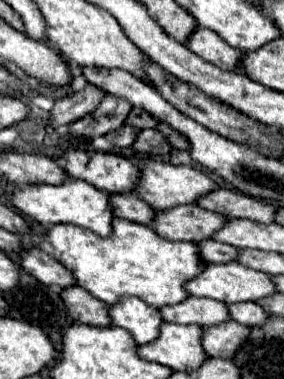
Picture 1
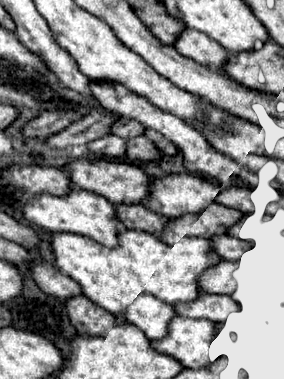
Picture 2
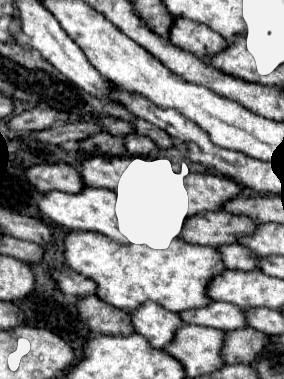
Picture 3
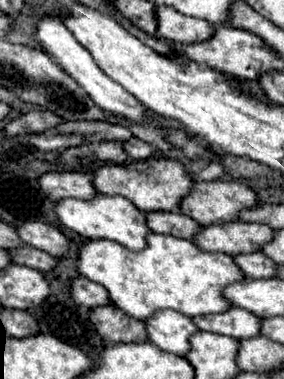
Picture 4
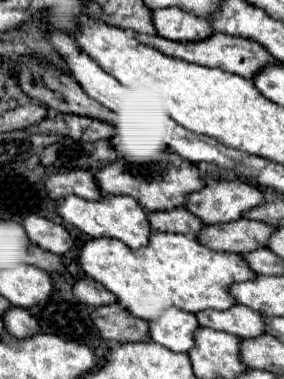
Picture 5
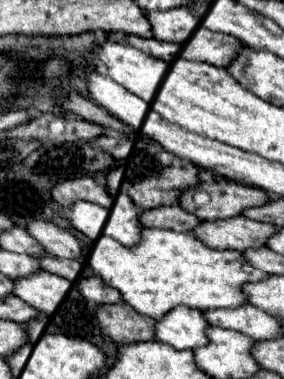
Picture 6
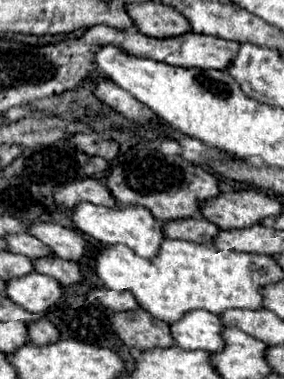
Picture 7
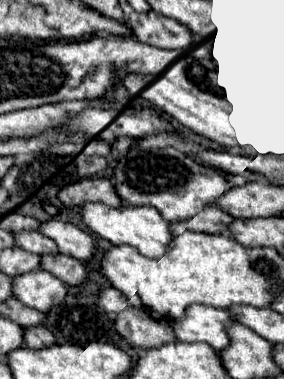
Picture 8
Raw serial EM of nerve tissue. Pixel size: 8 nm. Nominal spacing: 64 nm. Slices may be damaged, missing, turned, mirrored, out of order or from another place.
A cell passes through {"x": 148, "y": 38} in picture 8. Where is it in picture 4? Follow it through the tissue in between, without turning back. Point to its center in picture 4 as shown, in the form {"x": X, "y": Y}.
{"x": 173, "y": 26}

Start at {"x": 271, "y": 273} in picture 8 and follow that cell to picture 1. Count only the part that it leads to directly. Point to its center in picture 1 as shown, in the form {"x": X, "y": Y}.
{"x": 136, "y": 262}

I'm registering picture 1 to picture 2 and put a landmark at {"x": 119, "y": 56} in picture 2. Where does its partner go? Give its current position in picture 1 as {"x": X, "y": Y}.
{"x": 122, "y": 50}

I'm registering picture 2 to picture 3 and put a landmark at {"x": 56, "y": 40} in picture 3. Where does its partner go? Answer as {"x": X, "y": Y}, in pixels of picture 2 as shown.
{"x": 53, "y": 46}

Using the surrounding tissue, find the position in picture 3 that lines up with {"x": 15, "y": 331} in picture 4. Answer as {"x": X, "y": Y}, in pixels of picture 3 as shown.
{"x": 9, "y": 326}

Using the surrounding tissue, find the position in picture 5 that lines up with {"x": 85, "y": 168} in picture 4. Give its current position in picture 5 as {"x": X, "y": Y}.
{"x": 79, "y": 163}

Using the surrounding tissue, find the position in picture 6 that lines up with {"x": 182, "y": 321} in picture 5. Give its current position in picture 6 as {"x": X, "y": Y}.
{"x": 181, "y": 317}

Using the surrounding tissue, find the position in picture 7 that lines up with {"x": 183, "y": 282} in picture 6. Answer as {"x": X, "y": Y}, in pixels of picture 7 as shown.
{"x": 189, "y": 284}

